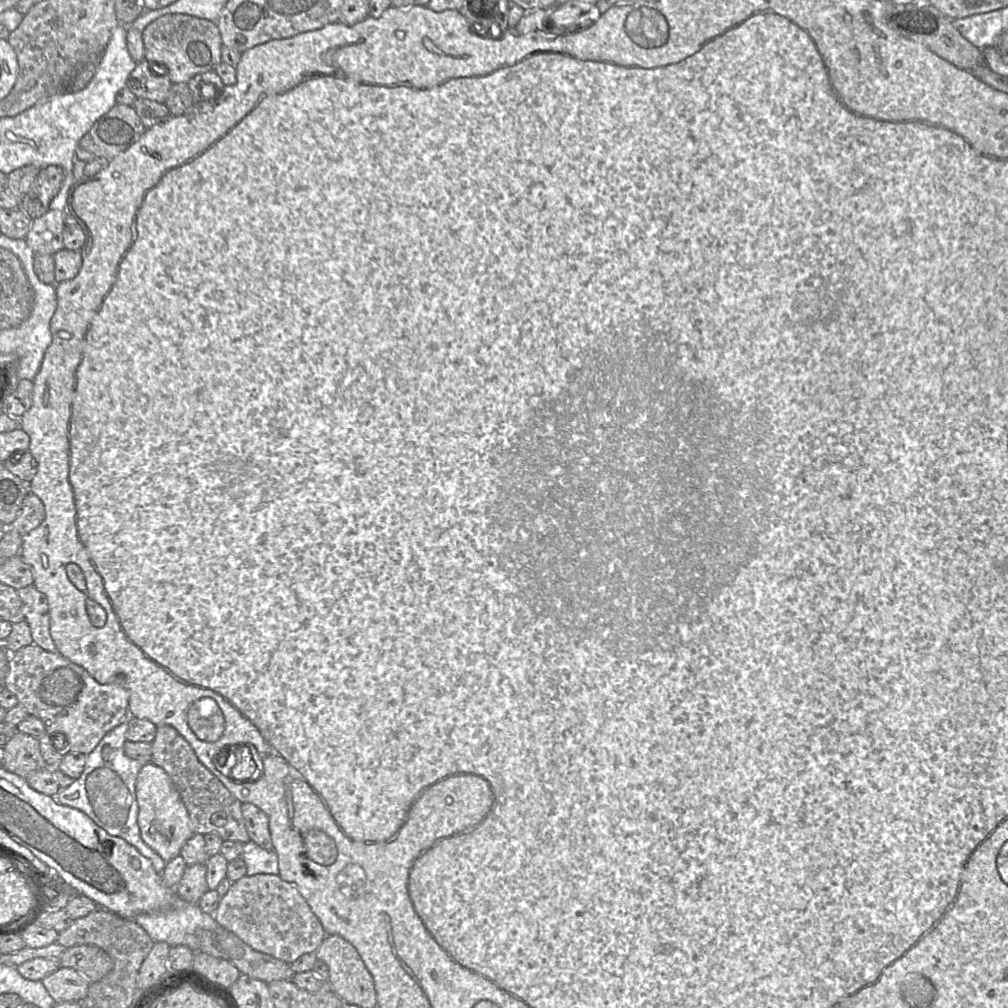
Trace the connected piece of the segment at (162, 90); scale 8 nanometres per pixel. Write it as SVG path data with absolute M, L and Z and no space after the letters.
M146 58L137 63L127 81L127 88L137 98L147 98L159 103L166 102L171 85L169 67L163 77L154 76L150 62Z

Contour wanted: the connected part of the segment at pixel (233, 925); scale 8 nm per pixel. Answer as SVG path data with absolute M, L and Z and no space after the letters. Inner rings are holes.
M273 874L245 875L232 883L214 913L216 921L253 949L288 964L318 949L326 931L295 887Z

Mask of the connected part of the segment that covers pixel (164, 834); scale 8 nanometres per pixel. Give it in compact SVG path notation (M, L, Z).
M148 762L140 769L136 780L138 826L142 840L166 862L180 855L183 844L194 834L188 811L165 770Z

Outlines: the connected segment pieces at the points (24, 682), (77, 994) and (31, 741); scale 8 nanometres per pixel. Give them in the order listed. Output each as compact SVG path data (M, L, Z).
M35 643L11 653L4 688L17 697L19 704L25 707L28 714L44 723L47 734L63 733L67 737L71 751L85 755L92 752L110 730L127 717L132 717L129 715L128 708L129 692L122 683L98 683L84 668L71 662L59 652L48 652Z
M60 967L42 979L42 984L56 1003L81 1000L86 996L90 983L79 971L70 967Z
M17 732L4 746L4 769L26 778L30 773L47 765L41 755L39 740L31 735Z

